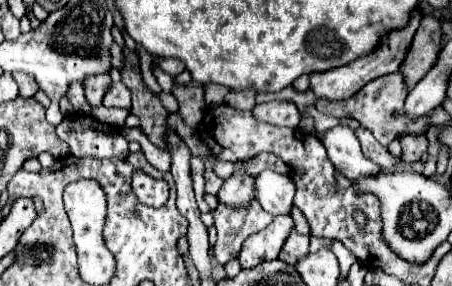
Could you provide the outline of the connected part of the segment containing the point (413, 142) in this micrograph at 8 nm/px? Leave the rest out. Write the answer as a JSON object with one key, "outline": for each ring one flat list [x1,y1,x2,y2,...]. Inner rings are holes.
{"outline":[[404,136,400,140,402,146,402,162,404,158,408,162,414,162,414,158,422,158,422,154,428,150,428,140,426,136]]}

